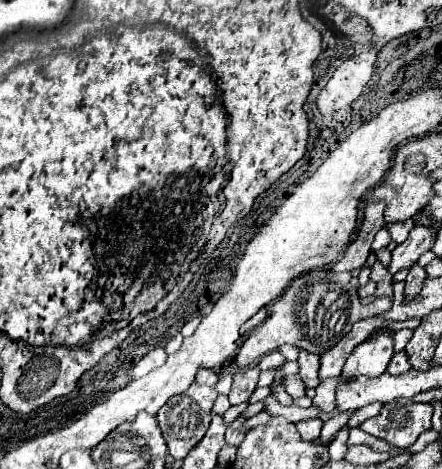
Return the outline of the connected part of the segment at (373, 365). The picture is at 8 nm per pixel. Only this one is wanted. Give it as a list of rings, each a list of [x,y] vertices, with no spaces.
[[[377,333],[371,341],[363,341],[347,359],[341,379],[351,381],[359,375],[379,377],[387,371],[393,357],[393,333]]]

